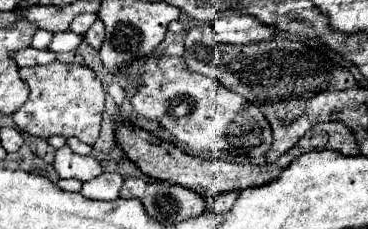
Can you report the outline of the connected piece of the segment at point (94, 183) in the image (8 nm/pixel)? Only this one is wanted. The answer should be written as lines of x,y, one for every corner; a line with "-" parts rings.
104,172
82,184
80,194
92,200
116,200
122,186
122,176
118,172

